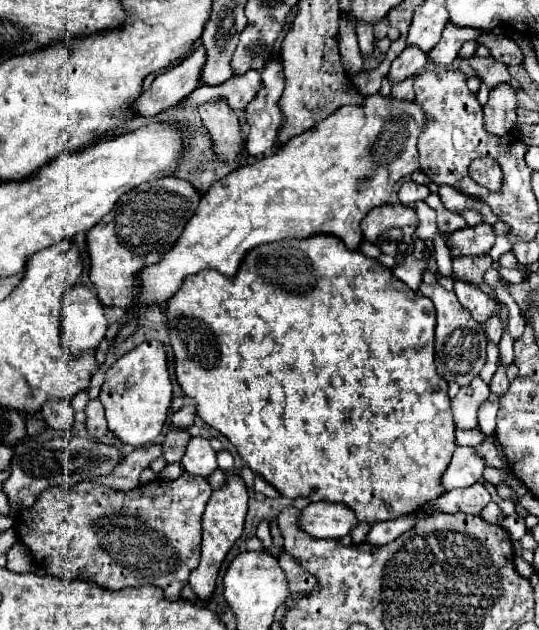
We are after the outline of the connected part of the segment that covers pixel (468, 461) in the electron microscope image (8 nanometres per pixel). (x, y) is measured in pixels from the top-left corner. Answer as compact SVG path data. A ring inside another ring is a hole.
M458 447L454 451L454 457L440 477L440 485L446 491L458 489L458 487L470 487L482 477L484 471L484 461L474 453L472 447Z

